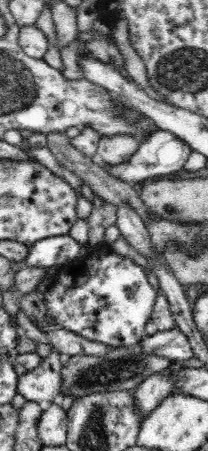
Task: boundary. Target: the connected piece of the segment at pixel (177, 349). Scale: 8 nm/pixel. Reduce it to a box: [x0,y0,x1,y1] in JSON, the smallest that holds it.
[138,328,192,362]

